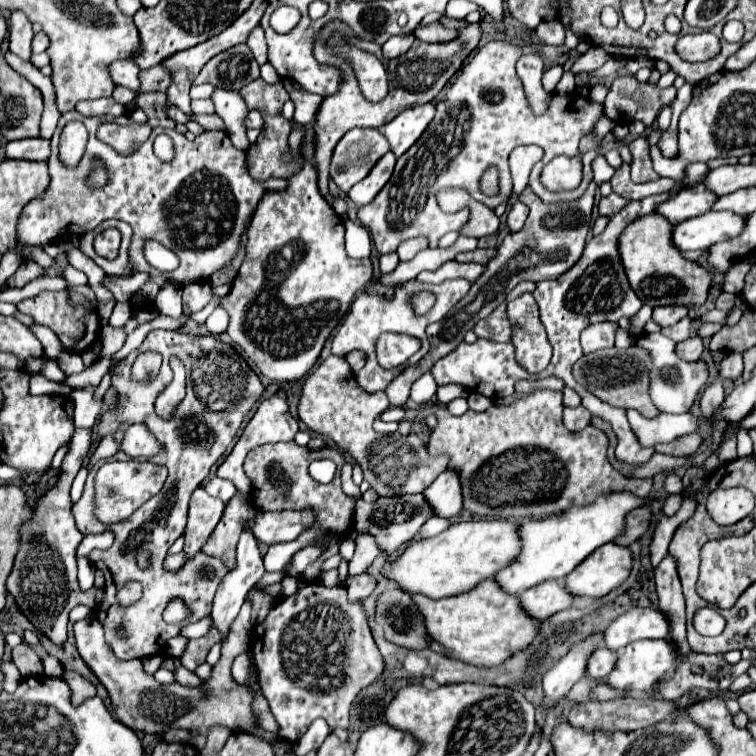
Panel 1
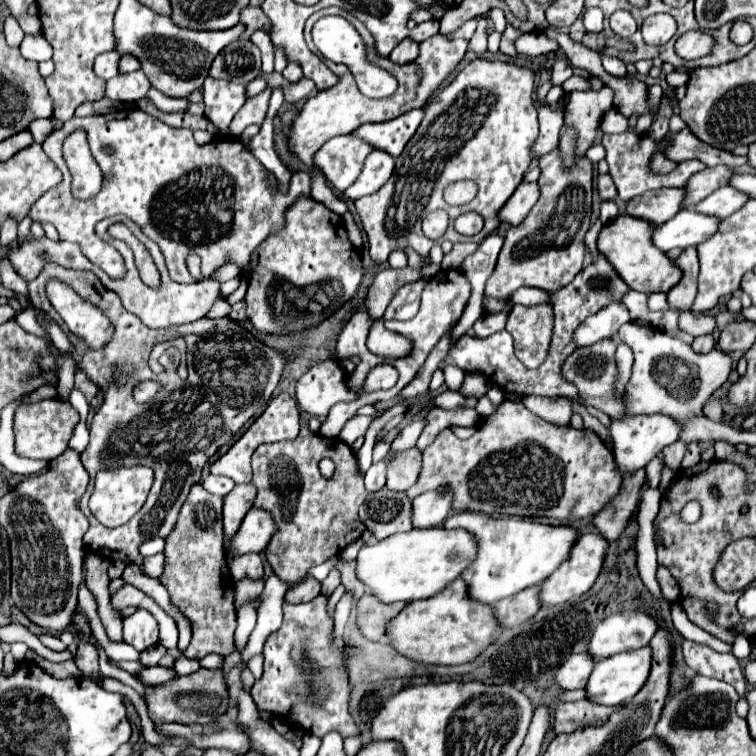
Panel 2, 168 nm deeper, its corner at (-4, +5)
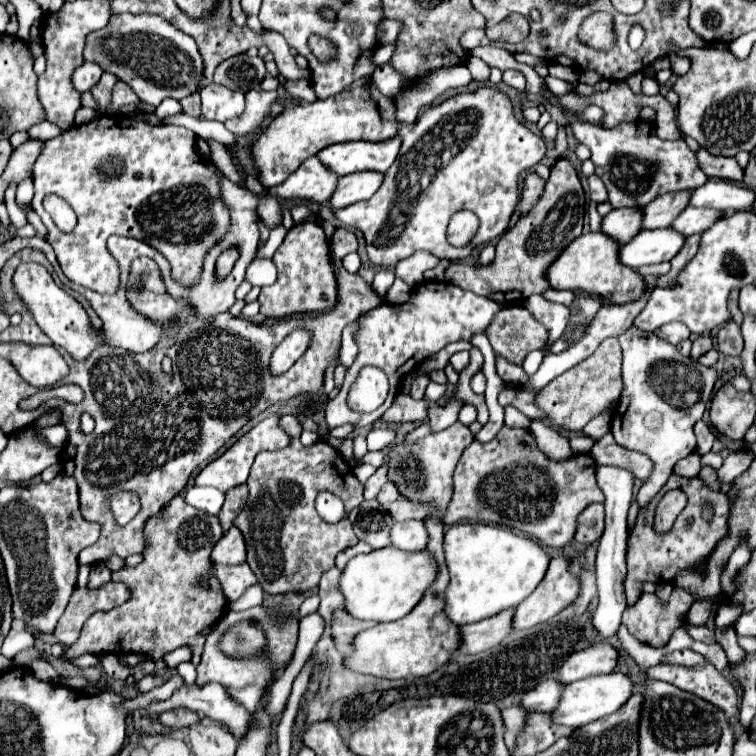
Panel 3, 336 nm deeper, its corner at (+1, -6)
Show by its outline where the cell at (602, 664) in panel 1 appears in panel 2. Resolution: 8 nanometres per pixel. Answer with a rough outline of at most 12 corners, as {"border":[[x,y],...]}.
{"border":[[588,653],[568,657],[556,671],[562,691],[584,689],[594,661]]}

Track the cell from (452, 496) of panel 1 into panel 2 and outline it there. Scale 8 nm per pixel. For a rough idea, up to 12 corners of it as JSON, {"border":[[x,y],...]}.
{"border":[[424,493],[412,501],[412,527],[446,521],[452,493]]}

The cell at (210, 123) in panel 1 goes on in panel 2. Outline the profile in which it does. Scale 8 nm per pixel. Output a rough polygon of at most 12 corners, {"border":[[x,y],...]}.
{"border":[[158,89],[146,95],[164,113],[184,113],[186,99],[164,97]]}

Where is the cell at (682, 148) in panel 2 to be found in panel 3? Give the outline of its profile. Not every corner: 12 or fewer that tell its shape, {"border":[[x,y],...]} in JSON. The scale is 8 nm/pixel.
{"border":[[697,150],[699,168],[709,178],[741,182],[735,158],[719,158]]}

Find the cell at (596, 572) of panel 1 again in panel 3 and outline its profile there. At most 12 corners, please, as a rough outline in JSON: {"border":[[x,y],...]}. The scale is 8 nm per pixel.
{"border":[[571,556],[551,558],[515,608],[517,630],[551,620],[579,596]]}

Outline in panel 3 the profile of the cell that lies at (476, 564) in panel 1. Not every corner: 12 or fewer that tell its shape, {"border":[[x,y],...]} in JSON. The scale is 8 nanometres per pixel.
{"border":[[431,552],[351,558],[339,586],[359,620],[391,622],[435,582]]}

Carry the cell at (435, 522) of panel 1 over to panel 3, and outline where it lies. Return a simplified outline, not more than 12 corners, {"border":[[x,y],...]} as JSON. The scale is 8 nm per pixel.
{"border":[[481,522],[445,530],[445,614],[517,608],[549,554]]}

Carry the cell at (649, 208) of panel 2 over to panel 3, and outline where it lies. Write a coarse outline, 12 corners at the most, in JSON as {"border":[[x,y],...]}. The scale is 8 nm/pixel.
{"border":[[641,208],[611,210],[601,232],[627,244],[643,230]]}

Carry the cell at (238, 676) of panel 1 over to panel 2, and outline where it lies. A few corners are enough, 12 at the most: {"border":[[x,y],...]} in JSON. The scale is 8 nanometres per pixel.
{"border":[[250,599],[238,609],[234,635],[238,651],[244,649],[256,625],[256,601]]}

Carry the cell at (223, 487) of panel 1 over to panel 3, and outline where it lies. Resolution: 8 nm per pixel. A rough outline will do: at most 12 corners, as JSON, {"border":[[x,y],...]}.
{"border":[[193,486],[185,500],[203,512],[217,514],[225,494],[211,486]]}

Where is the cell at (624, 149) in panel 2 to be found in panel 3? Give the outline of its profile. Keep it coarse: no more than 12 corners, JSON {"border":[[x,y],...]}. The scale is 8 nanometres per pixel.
{"border":[[567,116],[613,208],[705,184],[683,140]]}

